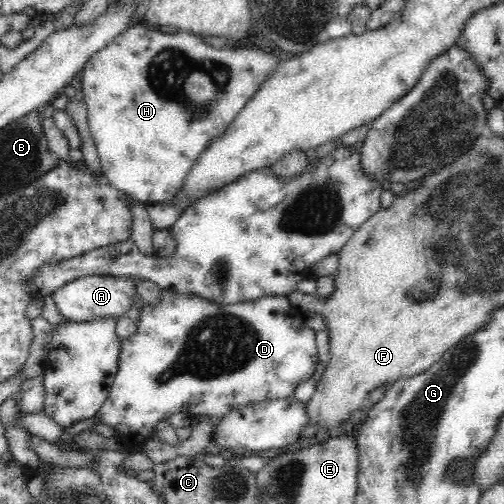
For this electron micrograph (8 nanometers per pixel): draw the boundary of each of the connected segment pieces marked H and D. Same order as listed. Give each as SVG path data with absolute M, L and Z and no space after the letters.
M133 23L124 32L114 36L104 48L94 52L83 66L76 83L82 91L82 100L87 108L87 125L90 128L94 144L100 156L100 165L103 177L119 192L125 194L128 199L142 205L154 205L172 201L182 192L184 180L188 172L192 171L194 164L198 164L198 158L210 148L210 144L217 139L234 122L236 115L246 106L246 103L258 92L261 84L269 79L274 69L279 66L281 60L272 54L264 54L262 50L214 50L204 44L202 37L186 34L180 30L177 33L163 33L154 31L145 23Z
M162 291L160 304L142 307L136 332L120 341L118 370L94 419L112 428L114 439L133 453L157 434L157 424L162 418L183 412L184 406L192 420L208 416L216 427L220 418L234 408L244 408L250 402L262 402L266 398L290 396L300 382L314 374L318 364L320 343L314 329L305 322L305 313L282 296L221 306L202 298Z

